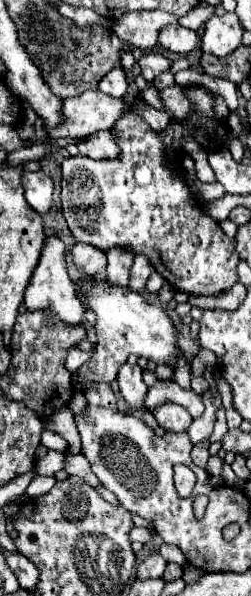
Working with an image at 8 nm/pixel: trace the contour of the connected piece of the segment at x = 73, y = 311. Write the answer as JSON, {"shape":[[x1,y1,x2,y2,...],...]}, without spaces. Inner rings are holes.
{"shape":[[49,237,45,241,45,247,41,251,41,259,37,269,33,271,33,277,25,291,25,309,27,311,47,311,51,315,51,321,63,321,65,325,81,325,85,307,75,295,75,285,65,269,65,245,57,237]]}

